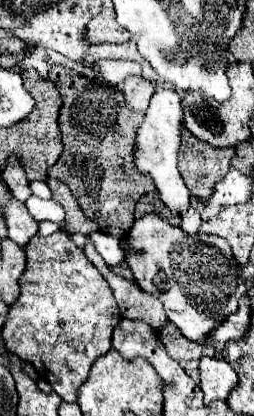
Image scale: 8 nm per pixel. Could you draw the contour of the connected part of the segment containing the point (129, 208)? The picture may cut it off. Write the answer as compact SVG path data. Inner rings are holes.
M54 66L48 78L56 84L62 96L58 124L64 144L58 162L48 168L48 178L70 186L82 212L98 222L100 232L124 240L134 222L134 206L138 198L154 190L152 178L140 174L132 158L134 132L144 114L128 110L124 106L124 96L100 78L90 80L64 66Z

